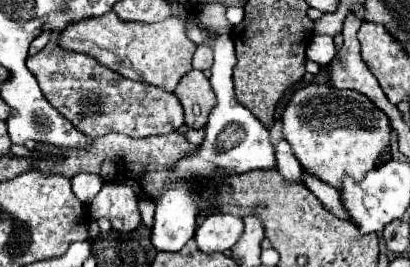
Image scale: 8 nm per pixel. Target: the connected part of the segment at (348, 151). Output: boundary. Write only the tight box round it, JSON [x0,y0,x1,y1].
[281,84,393,190]

